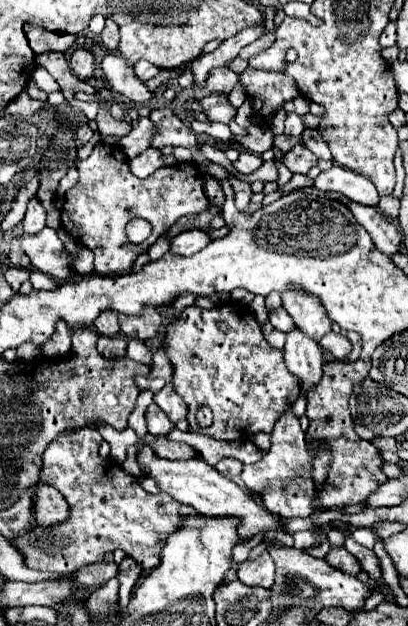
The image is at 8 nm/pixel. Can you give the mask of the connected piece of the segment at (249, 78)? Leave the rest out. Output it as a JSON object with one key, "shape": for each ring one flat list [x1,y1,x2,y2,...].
{"shape":[[246,67,246,71,240,73,240,83,246,87,248,99,252,101,256,121,262,121,262,123,270,121,282,109,282,105,286,101,290,101,298,95,296,81,290,75,284,75,284,73,278,73,278,71,260,71,260,69,254,69,254,67]]}

